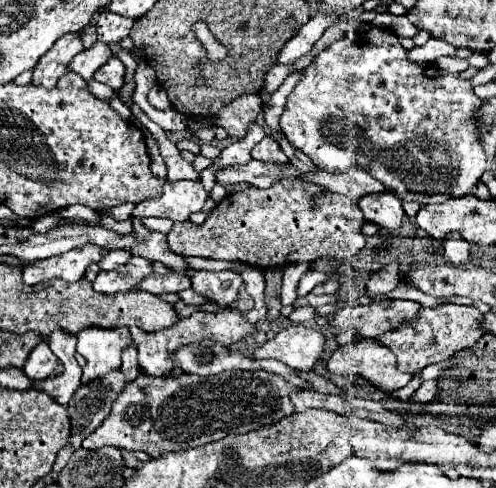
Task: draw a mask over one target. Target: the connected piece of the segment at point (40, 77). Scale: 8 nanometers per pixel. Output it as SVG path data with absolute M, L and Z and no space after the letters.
M65 34L63 38L59 38L59 42L55 42L55 46L47 54L43 54L39 64L35 66L33 84L53 88L57 84L57 80L65 72L69 72L67 64L81 50L83 50L83 42L81 42L79 34Z

